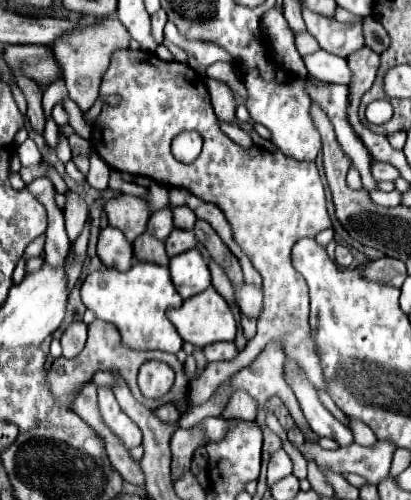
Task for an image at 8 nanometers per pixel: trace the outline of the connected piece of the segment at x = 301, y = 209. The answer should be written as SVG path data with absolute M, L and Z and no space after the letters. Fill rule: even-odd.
M131 49L113 53L111 67L105 73L103 83L101 83L101 95L119 95L119 105L103 107L101 115L93 123L91 145L93 145L95 153L115 171L127 171L133 177L143 175L143 177L149 177L149 179L153 179L153 181L157 181L161 185L167 185L167 187L183 187L183 189L191 191L193 195L201 197L203 201L215 203L225 213L227 221L231 223L233 237L235 237L237 245L243 249L243 253L251 259L253 267L263 277L263 297L265 297L265 301L263 301L263 313L261 313L261 317L257 321L257 335L247 343L247 347L233 361L229 361L229 363L209 363L205 367L205 371L197 379L193 379L189 383L189 401L191 401L191 405L201 405L201 403L209 401L213 391L227 377L231 377L239 369L253 363L253 359L263 351L263 347L267 343L279 341L279 339L281 339L285 355L301 365L301 369L307 373L309 381L319 391L327 391L327 381L323 379L319 353L317 353L315 341L311 337L307 283L303 281L303 275L297 273L293 269L293 265L291 265L291 247L295 245L295 241L299 241L301 237L315 237L319 231L333 227L331 219L329 219L329 213L327 213L325 189L323 189L323 183L321 183L321 177L319 177L319 171L317 171L315 163L297 161L297 159L291 159L291 157L283 155L281 151L271 153L271 151L267 151L263 147L245 149L245 147L237 145L235 141L231 141L219 129L219 121L215 117L215 111L211 109L209 93L207 93L207 87L205 87L203 79L199 79L199 75L189 65L177 63L177 61L165 63L155 53L131 51ZM181 131L197 131L197 133L203 135L203 151L189 165L179 163L171 155L171 149L169 149L171 139L175 135L179 135Z

